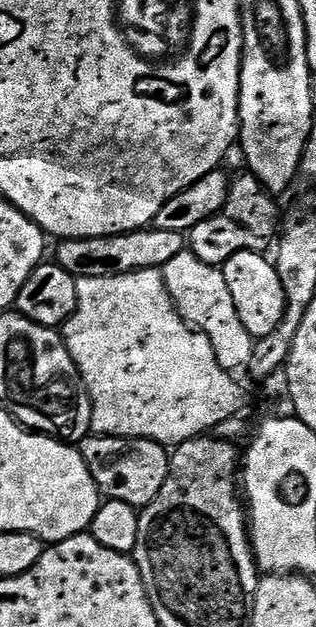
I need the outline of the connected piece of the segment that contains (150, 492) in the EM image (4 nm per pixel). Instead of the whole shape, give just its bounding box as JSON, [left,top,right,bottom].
[77,433,171,509]

